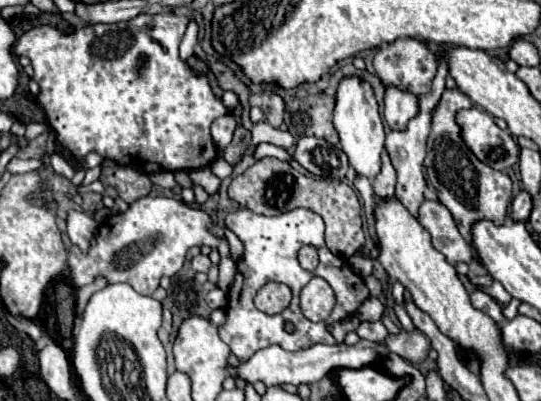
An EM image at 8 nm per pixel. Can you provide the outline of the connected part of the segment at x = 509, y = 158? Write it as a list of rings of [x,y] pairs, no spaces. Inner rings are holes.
[[[479,107],[461,109],[455,121],[461,127],[461,139],[481,163],[505,171],[519,161],[519,145],[515,145],[509,131],[495,125],[491,113]]]

